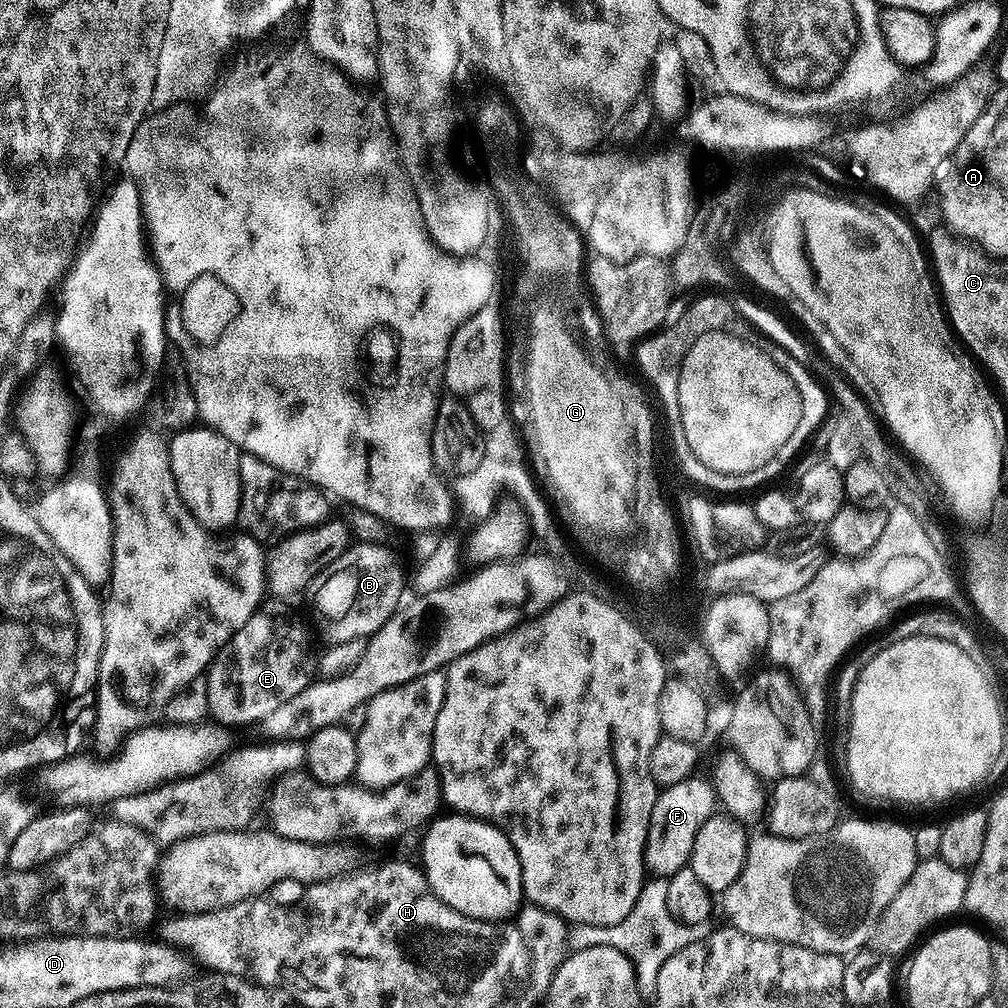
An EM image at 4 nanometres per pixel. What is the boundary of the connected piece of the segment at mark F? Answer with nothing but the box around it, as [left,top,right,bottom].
[644,778,717,878]

